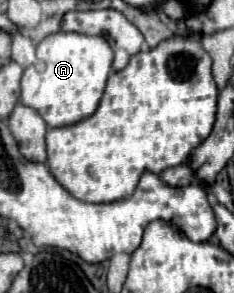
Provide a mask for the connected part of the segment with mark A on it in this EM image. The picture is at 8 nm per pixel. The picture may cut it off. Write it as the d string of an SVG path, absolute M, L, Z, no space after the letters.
M56 32L36 48L36 62L22 74L22 104L38 110L50 128L76 124L92 116L104 94L114 52L104 36Z

